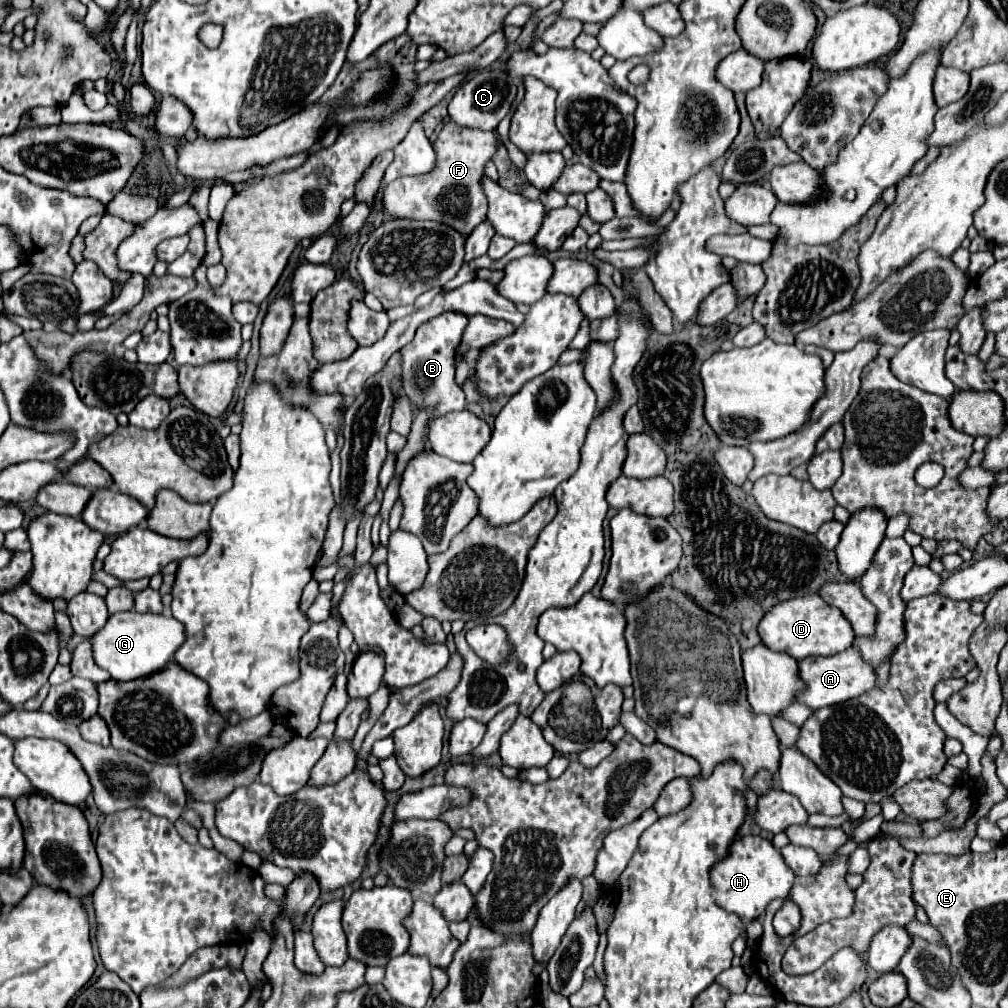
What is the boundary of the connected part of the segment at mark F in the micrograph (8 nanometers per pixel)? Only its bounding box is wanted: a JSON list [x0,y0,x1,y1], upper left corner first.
[384,122,496,234]

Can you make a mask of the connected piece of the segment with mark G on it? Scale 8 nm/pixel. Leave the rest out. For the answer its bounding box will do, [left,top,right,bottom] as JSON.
[92,612,184,682]

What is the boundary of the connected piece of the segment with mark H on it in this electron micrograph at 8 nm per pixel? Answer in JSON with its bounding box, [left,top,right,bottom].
[712,836,794,922]

